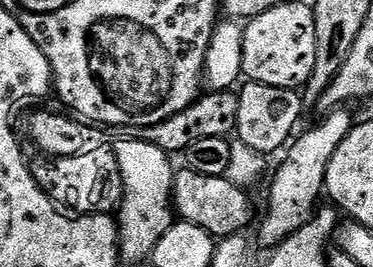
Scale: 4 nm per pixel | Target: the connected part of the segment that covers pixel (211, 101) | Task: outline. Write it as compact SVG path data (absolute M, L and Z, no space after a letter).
M208 92L197 98L183 111L168 117L163 123L153 125L114 125L108 126L105 133L108 133L110 142L118 141L139 141L151 143L159 147L165 153L176 155L177 152L186 152L191 144L209 139L209 137L230 136L237 126L238 99L234 92Z

